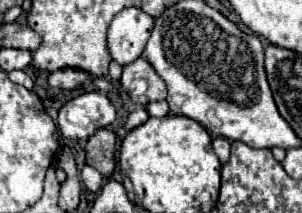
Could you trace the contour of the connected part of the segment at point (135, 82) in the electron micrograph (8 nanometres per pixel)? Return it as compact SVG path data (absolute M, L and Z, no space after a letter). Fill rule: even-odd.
M143 55L123 67L123 77L121 77L123 89L129 93L129 97L135 103L147 105L151 101L163 101L167 97L167 87L159 75L155 75L155 69Z

